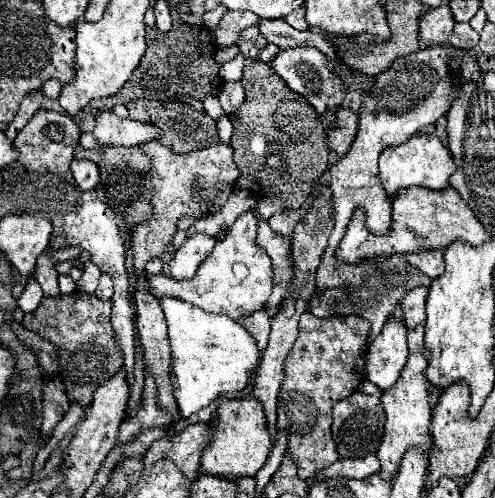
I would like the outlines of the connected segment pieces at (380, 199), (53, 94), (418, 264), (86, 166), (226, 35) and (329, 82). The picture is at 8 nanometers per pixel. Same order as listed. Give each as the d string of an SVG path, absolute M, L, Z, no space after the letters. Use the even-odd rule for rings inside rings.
M432 45L426 49L418 49L416 53L394 59L386 71L382 71L380 75L374 77L374 85L366 93L366 97L362 99L362 105L360 105L360 113L358 113L360 121L358 121L356 139L354 139L350 151L330 167L330 187L334 193L332 199L334 199L336 225L334 225L332 237L328 241L328 247L324 249L322 263L316 271L318 289L330 289L330 287L338 287L344 283L360 285L364 279L368 279L372 275L380 275L376 263L370 263L370 261L364 261L358 265L340 265L334 257L334 251L336 251L340 239L344 237L344 231L346 231L348 221L352 219L352 213L358 207L366 211L368 231L372 231L376 235L390 233L392 201L378 177L378 157L388 145L402 143L408 137L412 137L414 133L418 133L418 129L432 125L434 121L444 117L444 113L448 111L448 105L452 103L452 93L456 93L456 87L450 81L448 65L446 65L446 61L450 57L462 61L464 79L478 73L478 61L470 51L452 49L446 45L444 47Z
M56 79L46 81L42 87L43 94L50 99L58 98L61 89L62 85Z
M440 249L424 251L424 253L408 253L406 259L410 261L410 265L420 269L430 279L436 279L436 277L440 277L440 273L444 273L444 259L442 259Z
M74 159L70 163L70 171L78 183L78 187L82 191L90 191L96 187L98 179L100 179L100 173L98 173L98 167L96 163L92 161L86 161L86 159Z
M228 11L222 17L222 21L218 23L218 27L210 31L214 37L212 41L218 47L228 47L228 45L236 43L236 37L244 27L250 27L256 23L258 23L258 17L252 11Z
M296 47L296 49L280 51L278 57L270 63L270 67L288 83L292 91L300 93L320 115L326 113L328 109L338 109L344 101L346 87L342 79L336 75L332 61L314 47Z

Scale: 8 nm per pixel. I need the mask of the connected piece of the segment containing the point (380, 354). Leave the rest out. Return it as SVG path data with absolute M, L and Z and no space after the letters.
M388 319L382 327L382 333L368 345L366 357L366 375L382 391L390 389L400 377L400 371L408 359L406 347L406 327L404 321Z

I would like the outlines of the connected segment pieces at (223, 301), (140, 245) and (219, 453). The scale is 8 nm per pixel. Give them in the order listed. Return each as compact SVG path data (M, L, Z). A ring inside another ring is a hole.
M252 211L242 213L236 223L230 227L230 233L224 241L218 241L214 251L202 261L196 275L188 281L180 281L168 275L144 275L148 283L148 291L156 297L168 295L184 299L192 305L198 305L210 313L224 313L230 319L238 319L242 315L250 315L254 311L264 309L270 293L272 293L272 261L264 253L264 249L256 245L258 217Z
M150 141L144 145L148 157L152 157L152 185L156 189L156 197L152 199L154 217L144 225L136 225L136 233L132 235L132 249L134 249L134 265L138 273L144 273L144 265L150 259L160 257L162 253L172 251L172 241L178 231L176 221L184 215L202 219L220 211L230 193L234 191L236 179L240 171L232 159L232 147L226 143L214 143L206 149L192 151L186 155L172 153L168 147L160 145L158 141Z
M254 397L222 401L212 421L214 421L216 433L214 433L212 445L202 455L202 467L200 467L202 473L218 475L218 477L234 477L234 479L254 477L258 469L264 465L272 447L262 403L256 401Z

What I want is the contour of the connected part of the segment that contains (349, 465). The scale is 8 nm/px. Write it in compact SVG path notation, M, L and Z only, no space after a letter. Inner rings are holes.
M370 453L368 457L360 457L360 459L340 459L328 469L320 471L320 477L328 479L332 475L344 475L344 477L354 477L354 479L366 479L378 471L380 471L380 461L376 453Z

